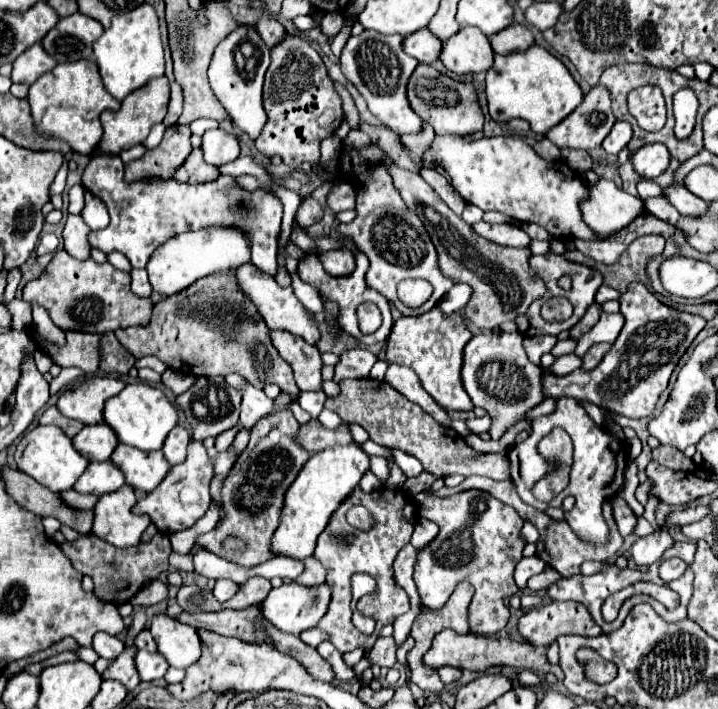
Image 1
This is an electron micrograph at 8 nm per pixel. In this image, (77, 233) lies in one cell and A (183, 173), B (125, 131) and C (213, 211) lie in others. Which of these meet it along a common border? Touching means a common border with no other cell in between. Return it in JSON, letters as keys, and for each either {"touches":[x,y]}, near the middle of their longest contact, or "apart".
{"A":"apart","B":"apart","C":{"touches":[88,240]}}

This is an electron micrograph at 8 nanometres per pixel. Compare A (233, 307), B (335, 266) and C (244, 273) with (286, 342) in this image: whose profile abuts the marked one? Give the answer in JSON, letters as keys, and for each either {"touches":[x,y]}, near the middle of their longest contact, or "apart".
{"A":{"touches":[285,360]},"B":"apart","C":{"touches":[294,335]}}

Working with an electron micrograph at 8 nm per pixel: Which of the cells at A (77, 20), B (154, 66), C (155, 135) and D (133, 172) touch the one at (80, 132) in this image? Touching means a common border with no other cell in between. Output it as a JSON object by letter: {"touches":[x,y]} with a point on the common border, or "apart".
{"A":{"touches":[75,60]},"B":{"touches":[102,81]},"C":"apart","D":"apart"}

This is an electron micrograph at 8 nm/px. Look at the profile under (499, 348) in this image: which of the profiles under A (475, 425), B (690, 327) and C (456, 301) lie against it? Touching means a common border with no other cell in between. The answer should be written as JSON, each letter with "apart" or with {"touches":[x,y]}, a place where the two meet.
{"A":{"touches":[489,421]},"B":{"touches":[542,385]},"C":"apart"}

